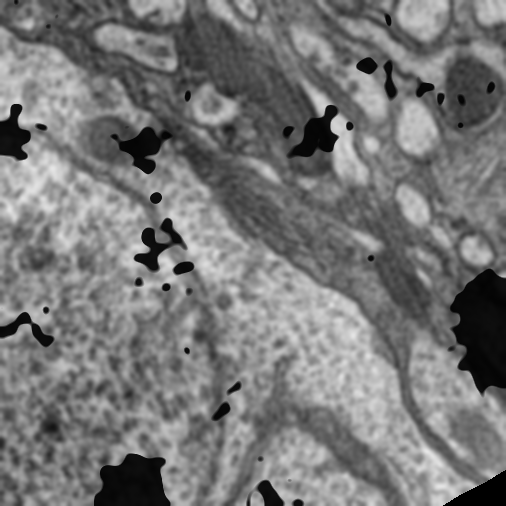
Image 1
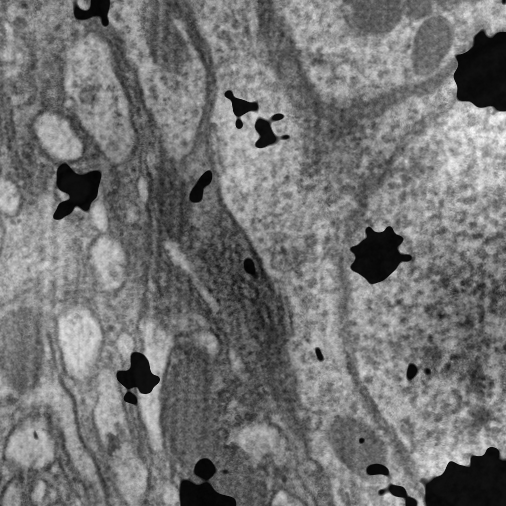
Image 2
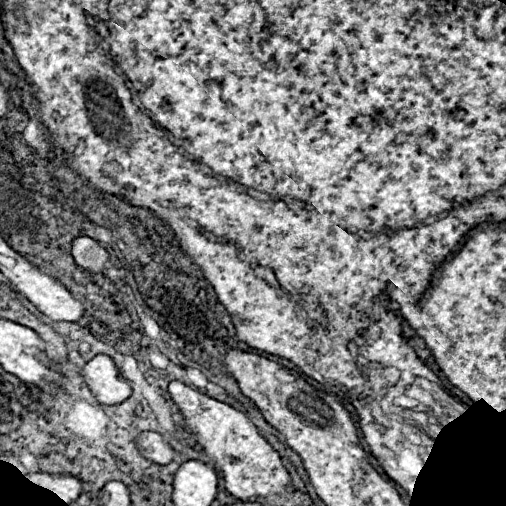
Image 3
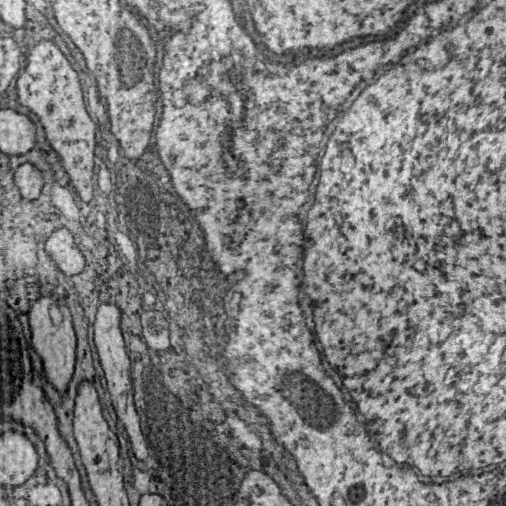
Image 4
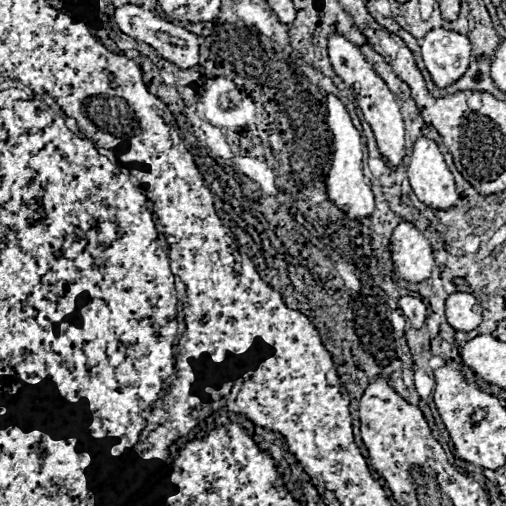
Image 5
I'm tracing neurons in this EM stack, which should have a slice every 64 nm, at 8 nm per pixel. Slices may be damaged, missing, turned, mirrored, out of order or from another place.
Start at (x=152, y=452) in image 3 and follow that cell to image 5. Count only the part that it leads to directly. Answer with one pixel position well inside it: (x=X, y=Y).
(x=463, y=314)

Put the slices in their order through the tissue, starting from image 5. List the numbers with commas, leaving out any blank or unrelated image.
5, 1, 2, 4, 3

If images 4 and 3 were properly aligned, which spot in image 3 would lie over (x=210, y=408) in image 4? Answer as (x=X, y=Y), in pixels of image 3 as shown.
(x=45, y=175)

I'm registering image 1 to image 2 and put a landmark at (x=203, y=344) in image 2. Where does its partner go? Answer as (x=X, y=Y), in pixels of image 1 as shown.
(x=310, y=179)

